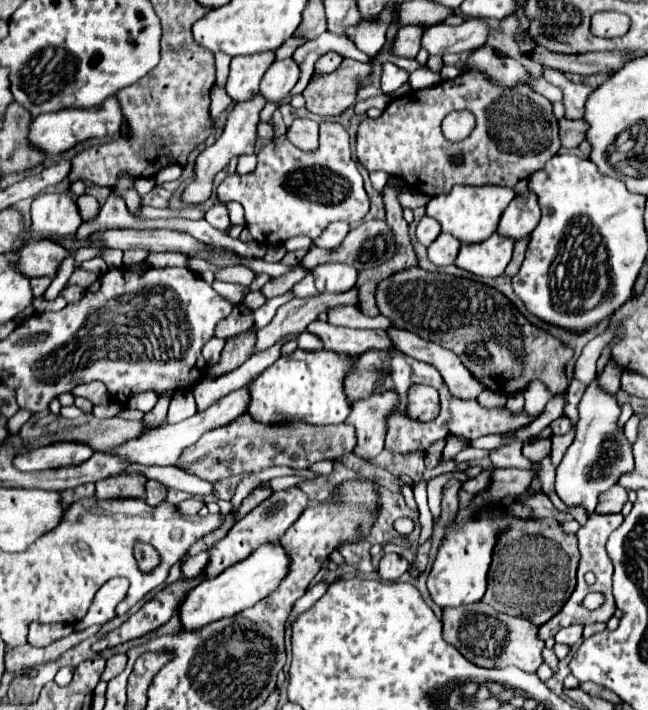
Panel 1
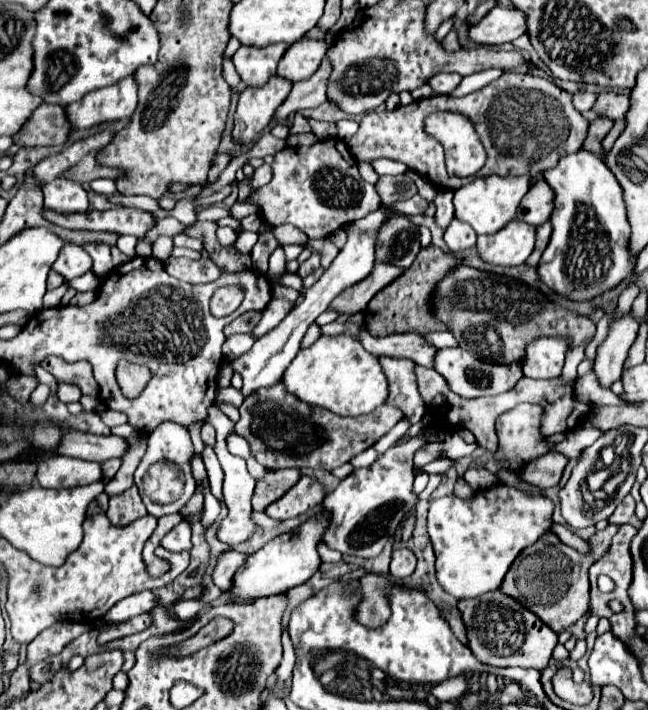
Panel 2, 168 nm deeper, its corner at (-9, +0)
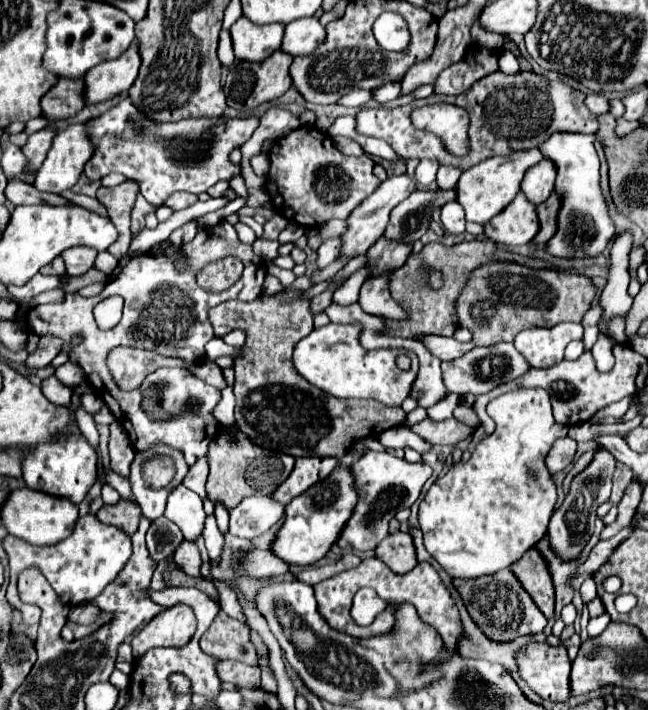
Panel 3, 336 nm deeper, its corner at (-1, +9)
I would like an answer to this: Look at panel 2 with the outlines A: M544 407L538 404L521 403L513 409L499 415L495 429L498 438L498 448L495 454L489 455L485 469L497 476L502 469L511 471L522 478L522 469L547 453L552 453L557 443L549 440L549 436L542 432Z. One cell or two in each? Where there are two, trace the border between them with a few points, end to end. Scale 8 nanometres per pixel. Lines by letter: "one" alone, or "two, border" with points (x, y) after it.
A: one

